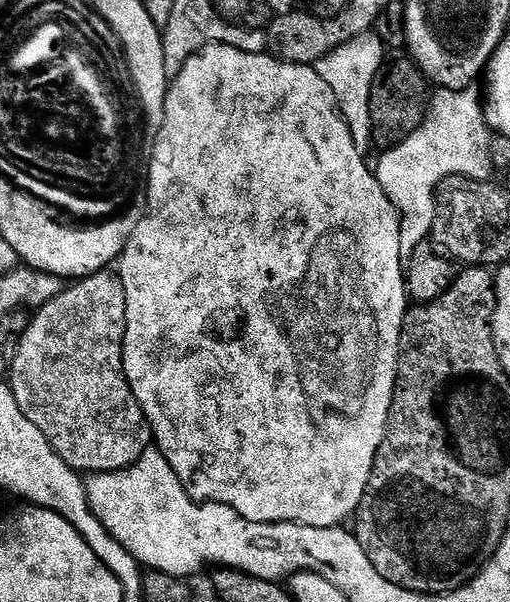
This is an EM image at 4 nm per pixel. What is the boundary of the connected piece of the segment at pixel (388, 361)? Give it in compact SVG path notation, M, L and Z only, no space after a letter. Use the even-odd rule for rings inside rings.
M206 45L197 51L181 67L177 76L170 78L167 87L167 98L163 108L163 122L151 151L151 166L147 176L147 209L143 212L141 223L133 231L129 243L123 248L123 254L117 262L117 276L125 287L125 343L123 344L123 370L129 387L142 407L143 414L151 424L151 435L154 444L163 452L169 467L181 480L185 491L192 499L200 503L228 505L233 507L245 519L253 523L281 523L293 521L309 527L333 528L342 526L343 520L350 518L358 509L369 483L369 475L375 466L375 456L387 434L387 420L391 414L391 404L395 394L395 378L399 375L399 351L403 339L403 320L407 318L409 298L405 280L405 254L401 251L401 223L395 204L385 195L378 176L367 166L368 158L357 151L353 135L339 110L329 83L310 65L298 65L284 61L267 53L246 53L232 45Z

